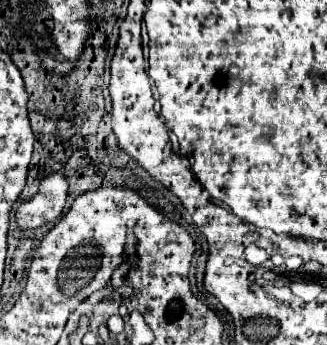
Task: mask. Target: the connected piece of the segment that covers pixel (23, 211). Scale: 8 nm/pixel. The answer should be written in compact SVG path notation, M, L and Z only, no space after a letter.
M50 174L48 178L44 178L40 184L40 192L32 200L22 202L16 210L16 222L20 230L54 222L66 204L66 194L68 182L62 174Z

